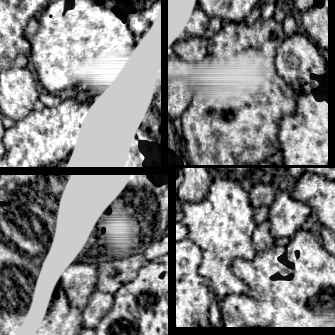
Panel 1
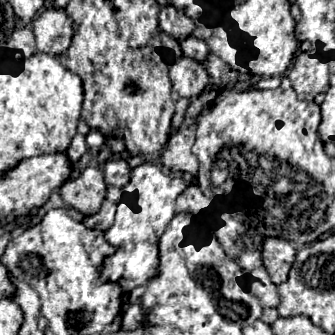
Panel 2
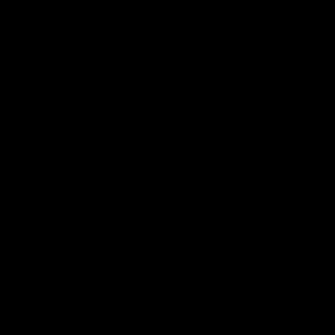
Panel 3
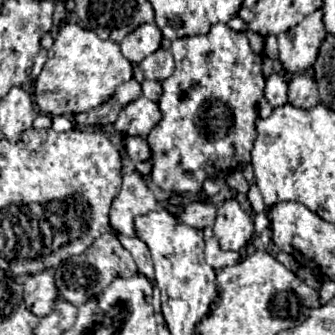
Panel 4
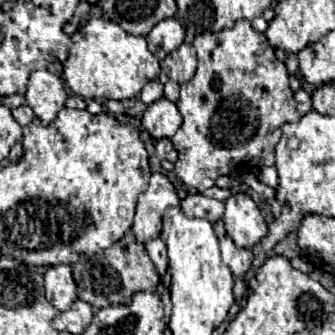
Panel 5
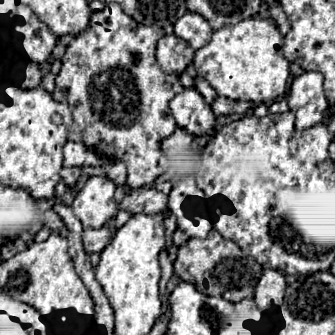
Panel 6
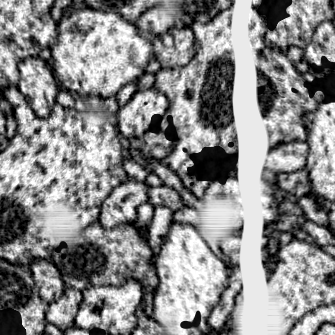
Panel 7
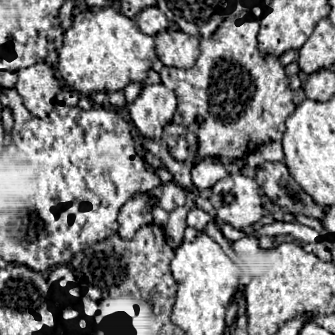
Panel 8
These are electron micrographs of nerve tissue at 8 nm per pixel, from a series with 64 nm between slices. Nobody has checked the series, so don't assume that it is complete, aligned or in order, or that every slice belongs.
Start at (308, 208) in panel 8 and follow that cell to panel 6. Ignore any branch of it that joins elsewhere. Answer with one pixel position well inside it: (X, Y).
(69, 175)

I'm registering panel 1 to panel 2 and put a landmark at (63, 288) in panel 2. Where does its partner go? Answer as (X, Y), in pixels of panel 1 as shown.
(294, 318)

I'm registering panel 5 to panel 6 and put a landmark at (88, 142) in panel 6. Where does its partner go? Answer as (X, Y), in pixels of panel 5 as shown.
(255, 163)

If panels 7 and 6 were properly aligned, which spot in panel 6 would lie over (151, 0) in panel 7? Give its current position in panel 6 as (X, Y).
(198, 8)

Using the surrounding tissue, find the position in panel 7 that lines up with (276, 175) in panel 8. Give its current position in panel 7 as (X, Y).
(298, 173)

